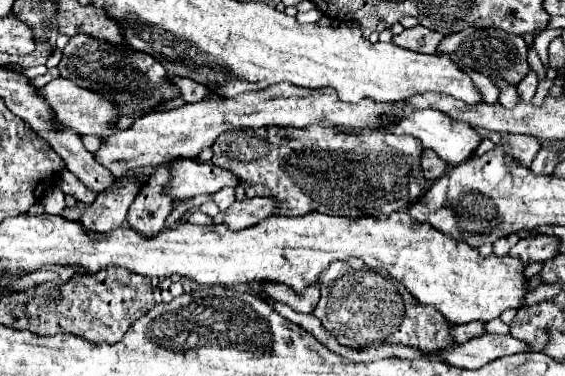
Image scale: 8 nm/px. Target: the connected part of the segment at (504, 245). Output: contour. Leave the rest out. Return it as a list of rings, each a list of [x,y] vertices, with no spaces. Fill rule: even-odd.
[[[513,233],[513,235],[505,235],[501,239],[497,239],[497,243],[493,243],[493,253],[495,255],[507,255],[509,249],[519,241],[519,237]]]

